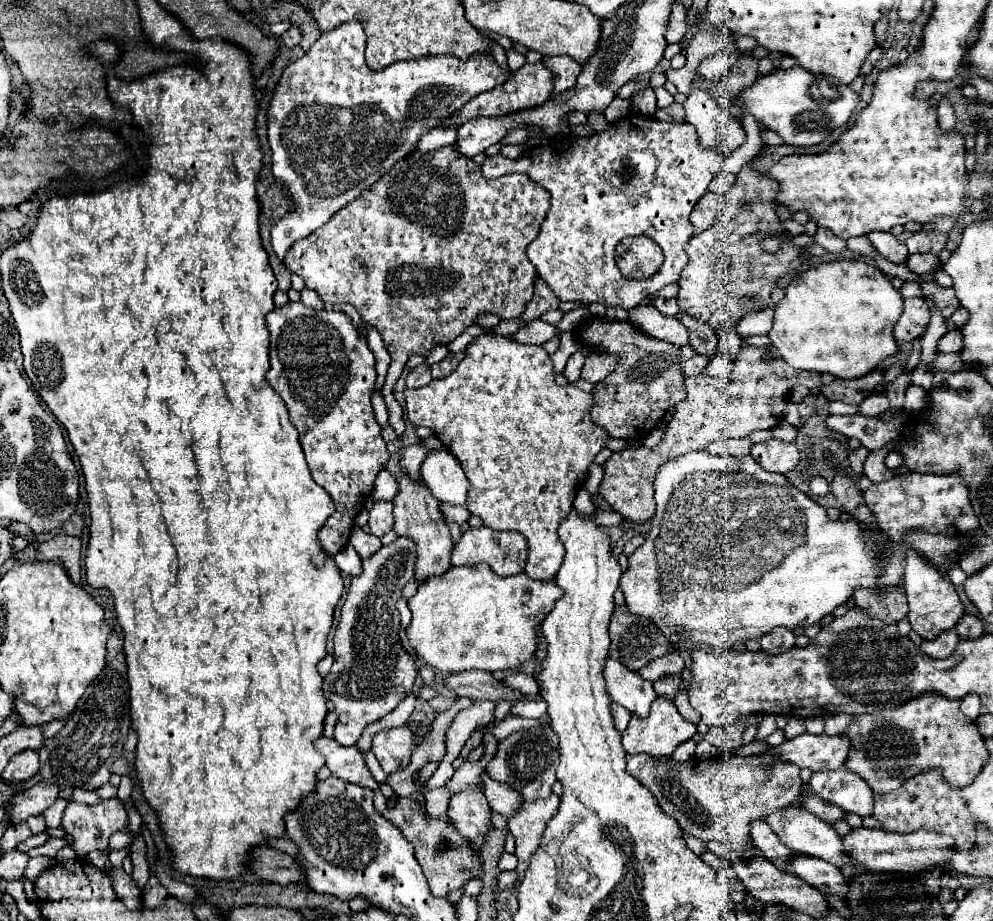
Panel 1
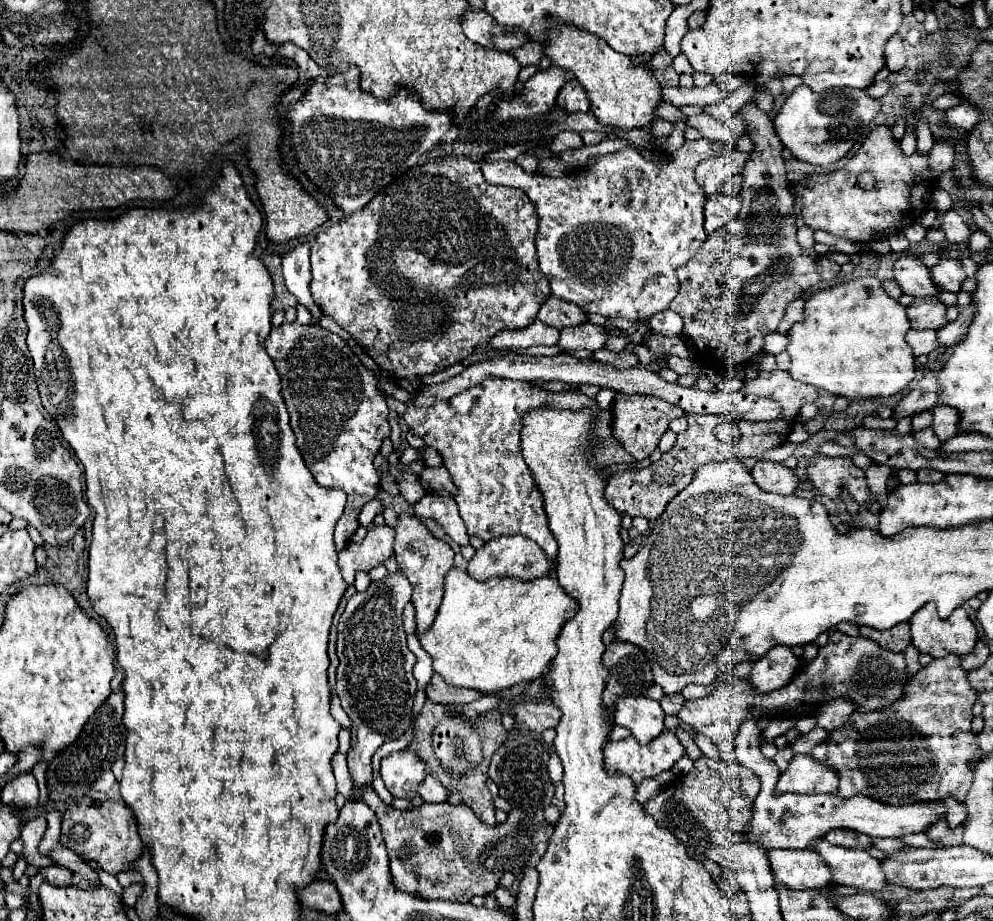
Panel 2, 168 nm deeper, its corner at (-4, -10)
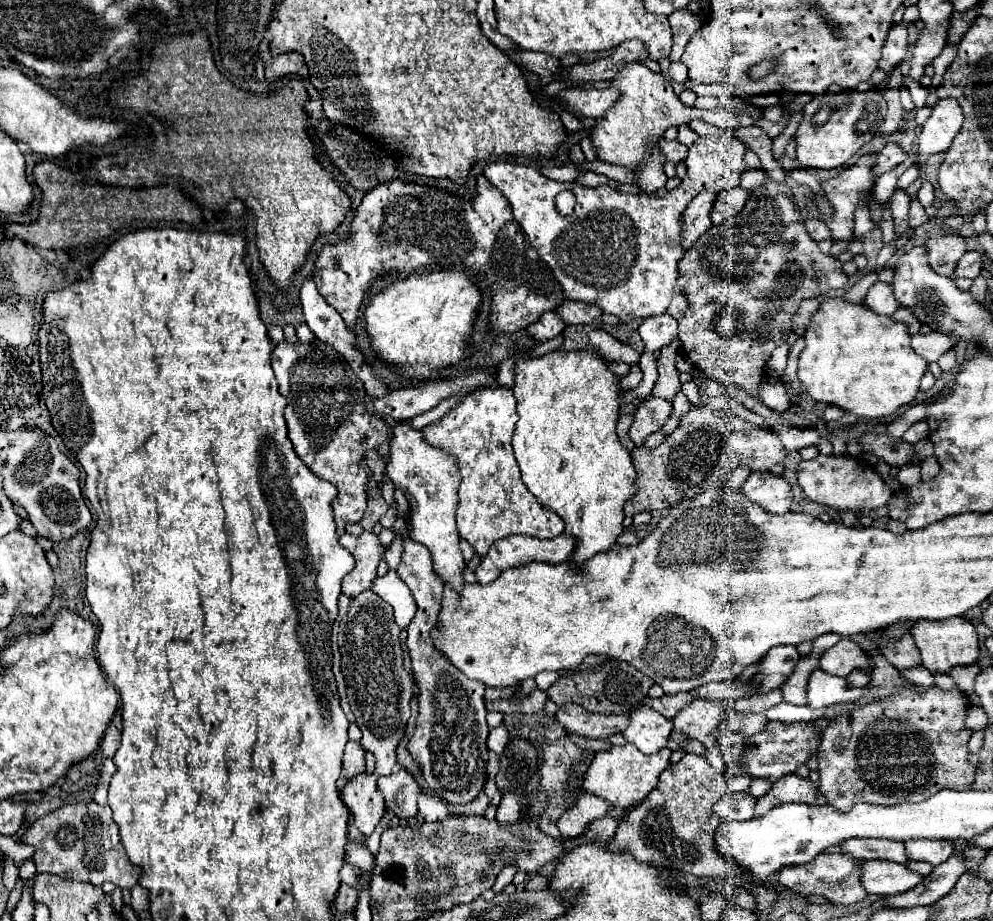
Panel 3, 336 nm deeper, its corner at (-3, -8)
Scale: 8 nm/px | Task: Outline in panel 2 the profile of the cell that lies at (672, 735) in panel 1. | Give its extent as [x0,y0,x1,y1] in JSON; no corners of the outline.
[604,730,686,784]

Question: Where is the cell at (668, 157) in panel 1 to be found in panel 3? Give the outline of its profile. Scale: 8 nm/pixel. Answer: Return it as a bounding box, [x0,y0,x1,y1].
[485,136,747,322]

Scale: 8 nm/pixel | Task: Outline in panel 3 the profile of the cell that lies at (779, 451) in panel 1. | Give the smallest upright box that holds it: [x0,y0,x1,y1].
[741,472,793,514]

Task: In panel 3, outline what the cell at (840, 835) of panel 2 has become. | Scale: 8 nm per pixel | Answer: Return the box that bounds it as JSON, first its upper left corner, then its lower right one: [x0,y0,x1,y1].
[829,840,909,864]

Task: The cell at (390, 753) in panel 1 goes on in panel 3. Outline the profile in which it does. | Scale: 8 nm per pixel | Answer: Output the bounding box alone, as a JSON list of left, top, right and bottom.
[377,768,421,820]

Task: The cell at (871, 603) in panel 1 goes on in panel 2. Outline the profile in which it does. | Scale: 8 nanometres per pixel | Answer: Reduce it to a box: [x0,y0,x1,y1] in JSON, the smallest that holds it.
[860,622,910,652]

